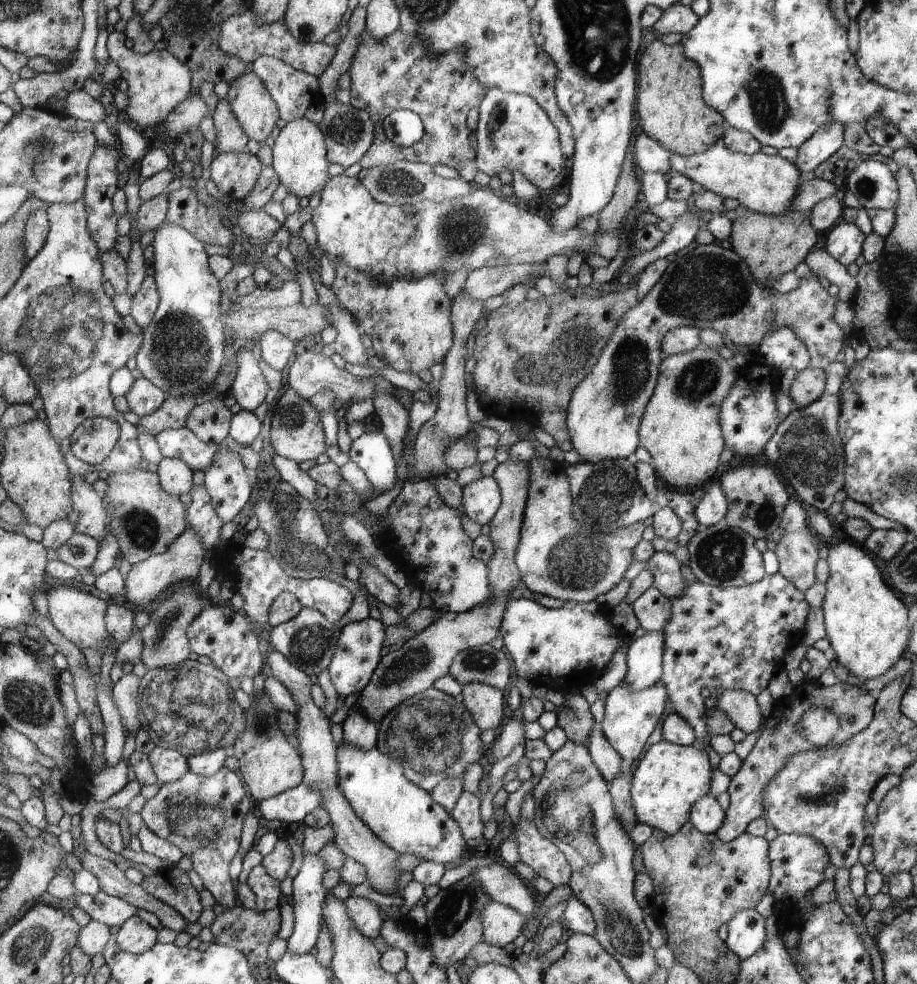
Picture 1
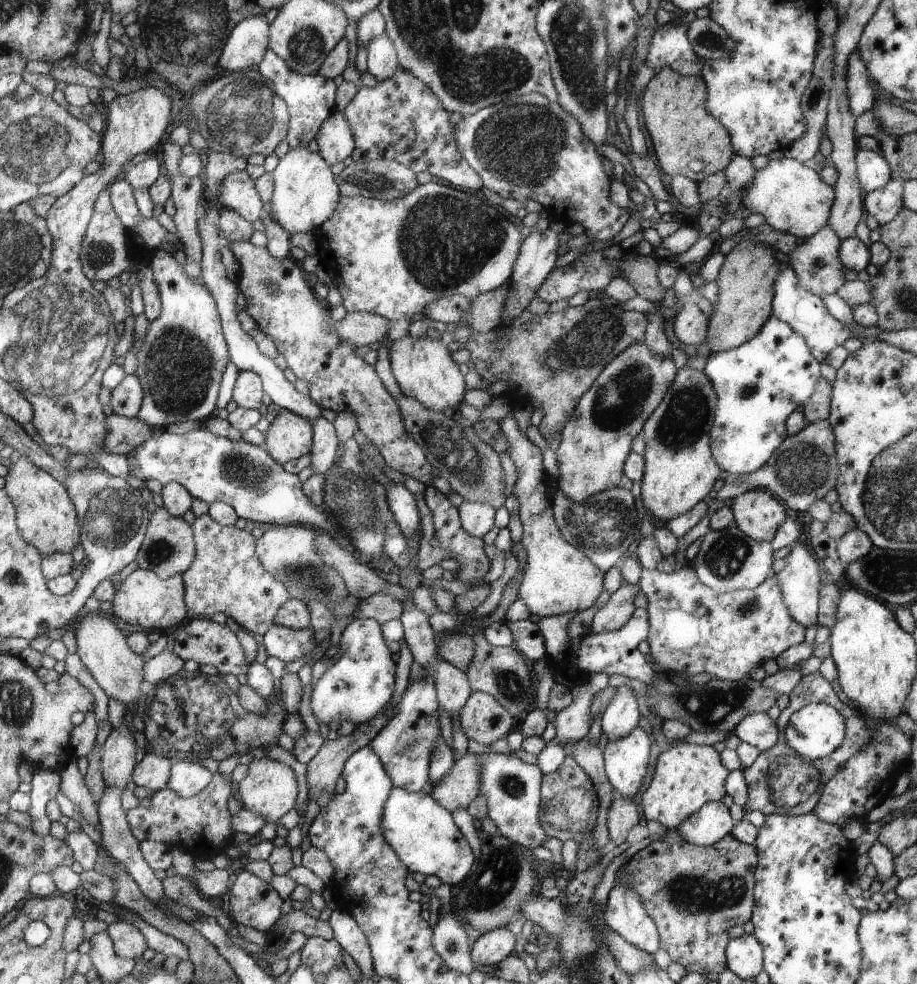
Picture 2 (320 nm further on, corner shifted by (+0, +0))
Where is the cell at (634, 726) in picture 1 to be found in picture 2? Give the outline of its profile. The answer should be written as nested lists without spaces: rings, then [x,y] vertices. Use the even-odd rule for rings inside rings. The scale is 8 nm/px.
[[[639,726],[620,740],[608,740],[603,753],[608,781],[613,790],[628,800],[634,800],[642,788],[648,772],[650,748],[652,738]]]

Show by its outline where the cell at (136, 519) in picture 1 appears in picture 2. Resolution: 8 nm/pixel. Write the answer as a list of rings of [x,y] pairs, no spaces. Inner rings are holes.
[[[158,506],[148,522],[144,542],[136,562],[138,569],[150,570],[163,580],[176,574],[183,574],[192,566],[192,562],[195,562],[194,528],[190,528],[190,524],[184,522],[182,517],[172,515],[164,506]]]

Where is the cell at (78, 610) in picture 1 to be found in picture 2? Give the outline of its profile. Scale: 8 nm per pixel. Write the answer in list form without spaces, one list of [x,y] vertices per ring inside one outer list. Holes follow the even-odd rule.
[[[84,614],[72,626],[78,648],[76,653],[82,663],[88,668],[96,683],[109,697],[130,706],[139,700],[143,683],[143,669],[146,666],[144,658],[135,652],[130,644],[126,644],[124,634],[110,622],[106,616],[92,616]]]

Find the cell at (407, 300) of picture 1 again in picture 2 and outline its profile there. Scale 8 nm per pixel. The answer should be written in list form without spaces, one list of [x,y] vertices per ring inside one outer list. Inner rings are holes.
[[[406,334],[400,340],[391,341],[388,348],[390,367],[403,395],[418,400],[424,408],[434,412],[446,412],[448,408],[460,406],[466,392],[466,382],[458,364],[450,358],[450,352],[441,339],[434,340],[426,335],[414,338],[411,334]]]

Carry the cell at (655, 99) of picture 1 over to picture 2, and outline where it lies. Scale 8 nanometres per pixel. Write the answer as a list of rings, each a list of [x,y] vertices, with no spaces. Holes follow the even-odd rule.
[[[668,66],[660,68],[642,92],[642,118],[656,152],[659,169],[670,177],[682,174],[693,182],[700,183],[706,176],[721,173],[732,161],[734,148],[731,146],[730,132],[707,111],[707,86],[700,76],[683,76]],[[692,162],[702,162],[704,168],[694,172],[690,168]]]

